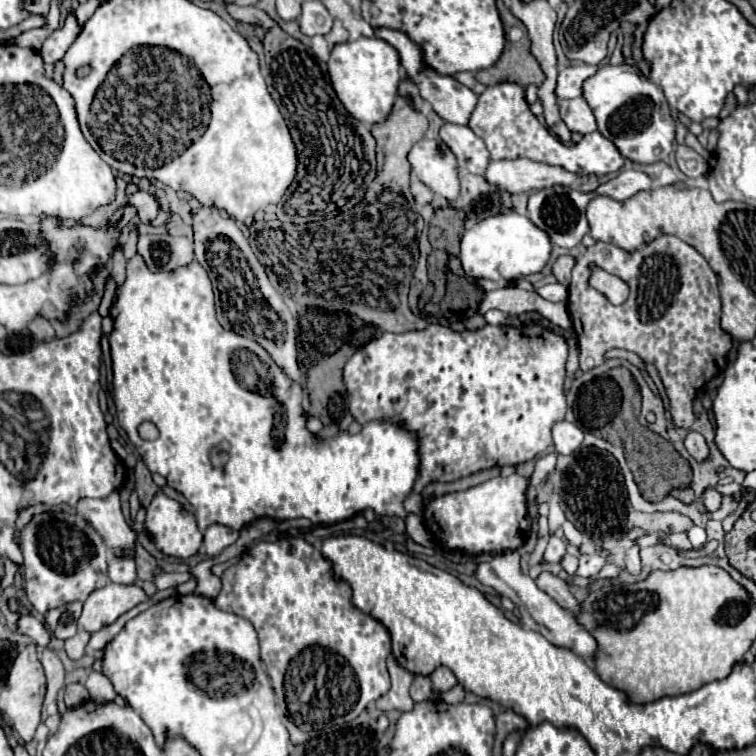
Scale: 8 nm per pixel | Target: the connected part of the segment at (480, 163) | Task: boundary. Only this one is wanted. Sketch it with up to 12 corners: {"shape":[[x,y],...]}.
{"shape":[[446,122],[440,138],[458,168],[484,174],[490,152],[468,126]]}

